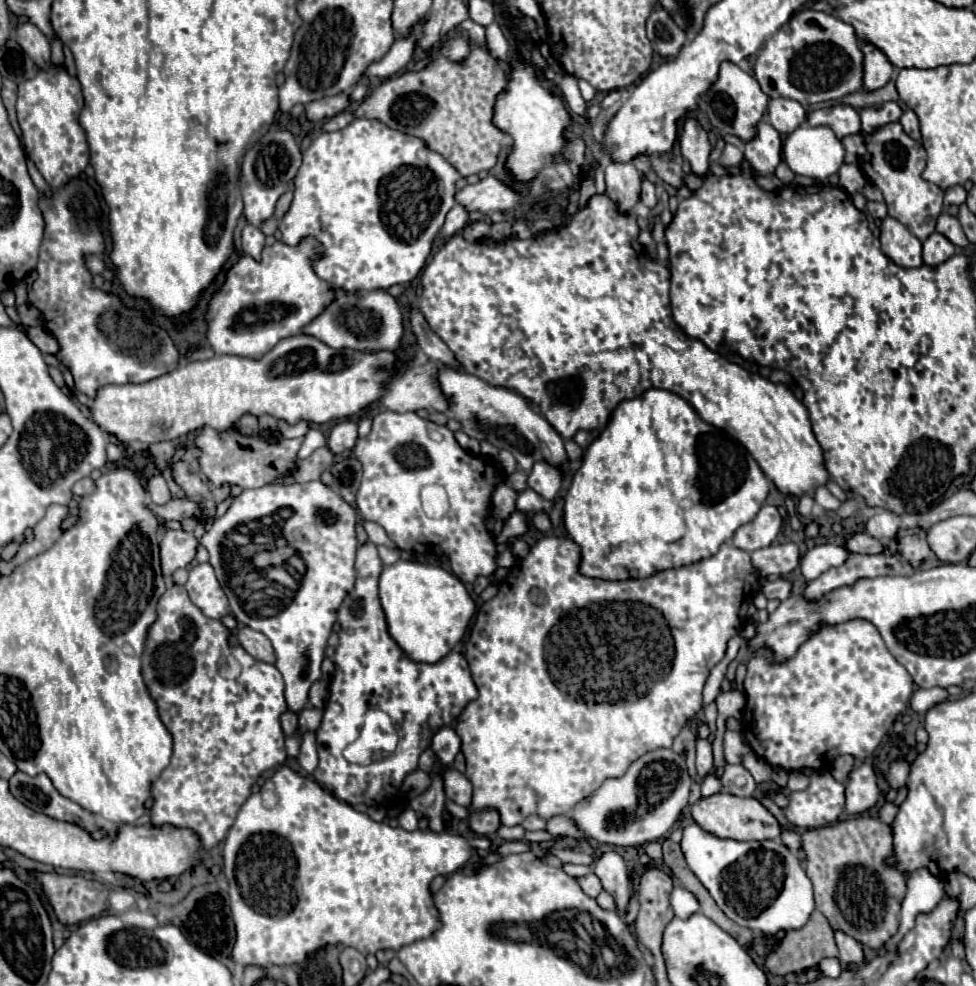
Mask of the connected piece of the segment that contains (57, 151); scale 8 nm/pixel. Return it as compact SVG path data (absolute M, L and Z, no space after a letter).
M64 67L38 71L34 79L18 85L18 123L24 135L26 149L38 171L50 187L60 187L70 177L76 177L88 165L88 141L80 125L80 109L84 107L82 89L76 77L70 77Z

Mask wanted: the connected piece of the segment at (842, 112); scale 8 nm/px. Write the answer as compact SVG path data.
M832 105L812 111L808 125L826 125L836 133L838 139L842 139L846 135L860 133L860 115L850 105Z

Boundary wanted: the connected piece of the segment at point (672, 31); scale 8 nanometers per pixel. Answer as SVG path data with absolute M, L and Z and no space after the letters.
M656 7L646 21L646 35L654 47L654 53L662 57L676 57L684 45L684 31L672 21L668 11Z

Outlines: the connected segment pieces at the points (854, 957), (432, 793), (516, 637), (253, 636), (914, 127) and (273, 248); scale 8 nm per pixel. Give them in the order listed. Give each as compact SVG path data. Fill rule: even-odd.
M840 929L834 931L834 937L836 937L838 951L840 951L838 959L840 959L840 963L842 963L844 967L846 967L846 965L852 965L852 963L860 963L860 961L864 959L862 947L860 947L860 943L858 943L856 939L852 939L850 935L846 935L846 933L840 931Z
M440 775L434 777L434 783L430 789L410 801L410 807L420 815L429 817L429 828L435 833L440 833L445 829L442 819L442 809L444 809L444 791L442 791L442 781Z
M548 535L540 539L530 553L512 567L510 575L500 583L500 591L494 599L486 601L476 615L472 625L466 655L472 679L478 687L478 699L468 703L462 715L458 717L456 733L462 739L462 753L466 757L466 777L474 785L472 795L472 811L484 811L488 807L500 813L500 823L506 827L522 825L522 821L530 815L538 815L540 819L550 819L560 813L570 813L578 801L594 793L604 779L622 777L632 761L642 757L648 751L660 747L672 747L674 737L702 709L702 687L710 669L722 661L726 653L726 643L730 637L738 635L744 621L746 611L758 591L758 573L750 563L750 555L742 549L736 549L728 543L720 547L720 551L708 559L698 563L690 563L678 569L666 569L646 581L628 579L628 581L604 581L592 579L578 573L580 567L580 547L570 537L554 537Z
M242 627L240 633L238 633L238 641L240 645L258 661L264 661L264 663L274 663L276 661L276 655L274 655L274 649L272 649L272 643L270 639L260 633L260 631L254 631L250 627Z
M910 109L904 111L904 115L900 117L900 123L902 123L904 131L906 131L912 139L920 141L920 127L918 127L918 117L916 117L914 111L910 111Z
M304 237L298 245L276 241L264 247L260 261L240 255L206 307L206 339L214 353L260 359L280 339L298 335L314 321L334 301L334 287L320 279L312 267L322 253L324 249L314 237Z

